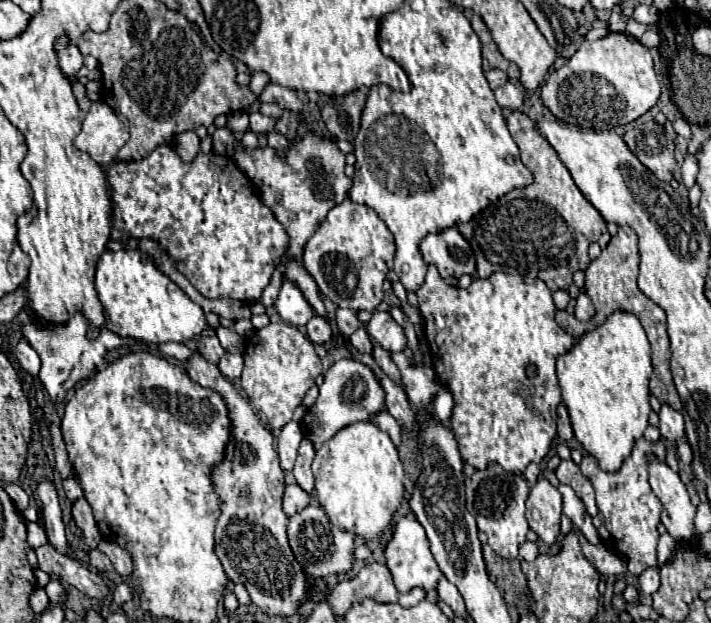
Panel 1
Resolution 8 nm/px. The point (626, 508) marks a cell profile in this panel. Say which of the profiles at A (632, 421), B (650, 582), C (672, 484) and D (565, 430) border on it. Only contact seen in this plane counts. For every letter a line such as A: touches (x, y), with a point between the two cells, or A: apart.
A: touches (622, 461)
B: touches (646, 568)
C: touches (651, 488)
D: apart

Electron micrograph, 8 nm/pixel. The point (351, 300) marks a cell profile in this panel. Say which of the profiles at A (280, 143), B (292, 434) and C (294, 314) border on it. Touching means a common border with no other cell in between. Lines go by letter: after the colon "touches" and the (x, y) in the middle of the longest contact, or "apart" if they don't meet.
A: apart
B: apart
C: apart

